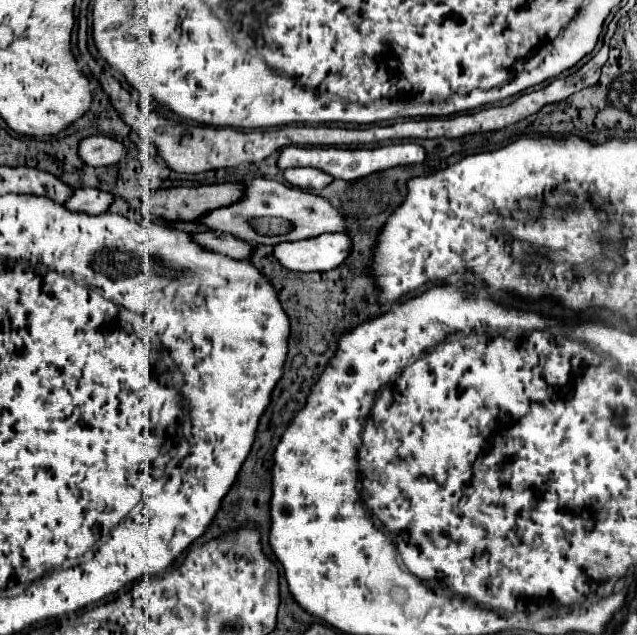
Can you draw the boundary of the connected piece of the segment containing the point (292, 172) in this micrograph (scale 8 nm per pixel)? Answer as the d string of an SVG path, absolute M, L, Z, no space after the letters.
M288 168L284 170L284 180L290 182L296 188L314 188L314 190L322 190L324 186L328 186L332 182L332 178L328 174L324 174L322 170L316 168Z

